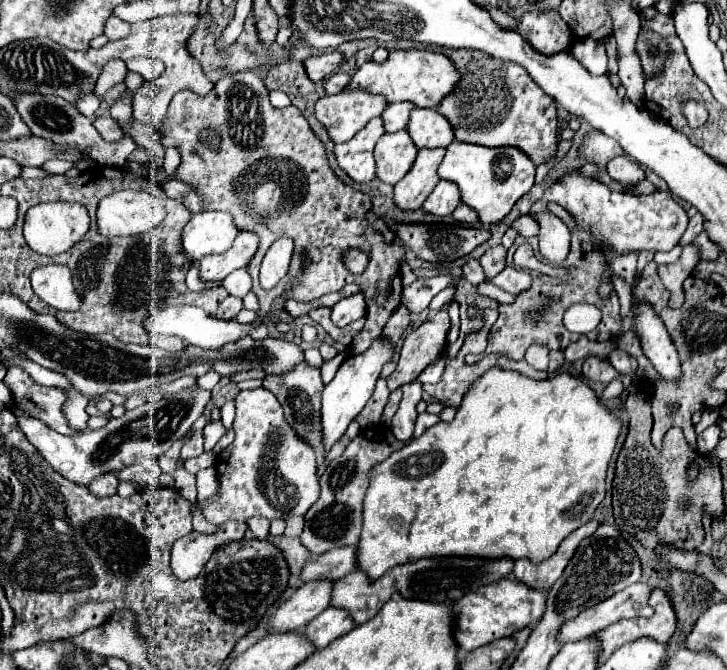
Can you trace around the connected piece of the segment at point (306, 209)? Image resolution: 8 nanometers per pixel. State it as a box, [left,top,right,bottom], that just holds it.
[162,73,404,355]

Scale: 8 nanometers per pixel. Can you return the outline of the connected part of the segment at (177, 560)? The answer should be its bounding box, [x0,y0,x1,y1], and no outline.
[170,521,246,581]

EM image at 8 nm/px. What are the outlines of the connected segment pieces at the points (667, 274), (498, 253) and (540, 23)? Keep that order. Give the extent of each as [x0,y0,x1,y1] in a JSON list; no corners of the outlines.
[[658,243,700,308],[480,245,506,277],[516,11,572,55]]

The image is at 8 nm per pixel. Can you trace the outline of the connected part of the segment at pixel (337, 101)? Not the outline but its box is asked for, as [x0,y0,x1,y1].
[316,89,388,143]

